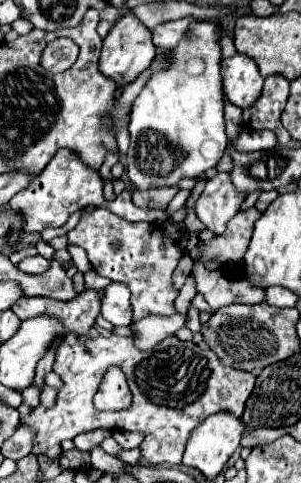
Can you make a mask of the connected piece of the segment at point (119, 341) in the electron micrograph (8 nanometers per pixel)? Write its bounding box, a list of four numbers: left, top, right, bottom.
[20,334,256,466]

